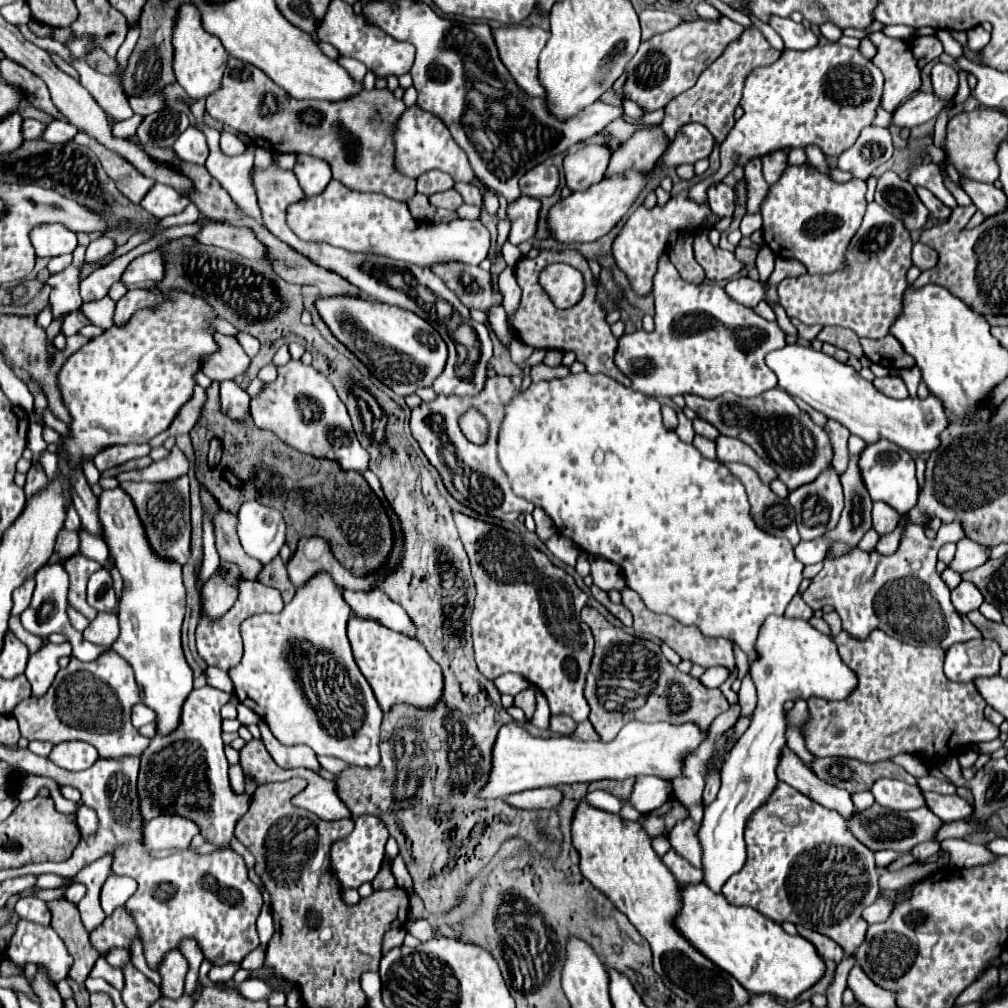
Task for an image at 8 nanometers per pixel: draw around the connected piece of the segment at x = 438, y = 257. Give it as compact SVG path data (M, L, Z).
M332 180L320 196L302 200L288 208L288 226L306 242L326 242L346 248L350 252L380 252L392 260L430 266L434 262L460 260L478 266L490 250L490 232L480 220L454 220L448 224L418 222L410 216L404 202L392 200L384 194L366 194L344 188Z

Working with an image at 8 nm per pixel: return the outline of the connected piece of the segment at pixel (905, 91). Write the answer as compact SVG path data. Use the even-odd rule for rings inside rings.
M874 32L870 40L878 46L878 54L872 60L884 74L884 96L882 108L894 112L902 100L918 92L920 68L904 40L888 38L882 32Z

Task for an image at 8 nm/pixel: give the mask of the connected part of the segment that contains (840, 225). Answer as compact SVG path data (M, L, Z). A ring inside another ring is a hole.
M810 164L788 166L780 180L770 186L760 212L764 218L762 234L768 248L780 258L802 262L808 274L832 274L842 268L846 244L860 228L866 210L866 182L834 182Z

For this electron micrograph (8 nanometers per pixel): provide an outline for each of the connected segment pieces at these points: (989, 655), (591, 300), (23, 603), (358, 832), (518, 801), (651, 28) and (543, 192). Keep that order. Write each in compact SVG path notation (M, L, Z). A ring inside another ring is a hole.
M970 640L946 650L944 674L954 682L972 682L976 676L994 676L1000 670L1002 650L996 640Z
M544 250L536 258L520 258L514 268L514 274L516 274L518 286L522 288L522 298L520 298L518 310L510 316L510 324L520 342L524 342L532 348L574 352L576 360L582 362L590 374L606 374L606 376L622 382L624 386L630 386L630 380L614 364L614 352L616 352L618 340L610 332L610 324L606 322L606 310L596 302L598 278L594 278L586 258L578 250L562 250L562 252ZM552 262L572 264L574 268L578 268L584 274L586 294L584 294L584 300L580 300L580 304L576 304L576 308L558 310L552 304L552 300L548 298L548 294L544 292L544 288L540 288L538 274L542 272L542 268L546 268L546 264L552 264Z
M26 580L20 588L16 588L16 592L14 592L14 608L12 608L14 616L20 616L28 608L28 604L32 600L32 592L34 592L34 580Z
M364 814L356 818L356 828L352 834L348 834L342 840L336 840L332 844L332 852L330 852L330 870L334 874L334 878L340 882L342 890L348 888L360 888L364 882L372 882L374 876L380 870L380 864L384 860L384 844L388 840L388 830L384 826L384 822L376 816Z
M536 788L528 792L510 794L504 800L508 806L518 810L542 810L556 808L556 804L560 804L560 792L556 788Z
M648 8L640 14L640 24L642 24L642 40L652 38L654 34L662 34L666 30L676 28L682 24L682 16L668 12L668 10L658 10L658 8Z
M542 162L520 178L520 190L524 196L530 198L552 196L558 184L560 184L560 174L552 162Z

